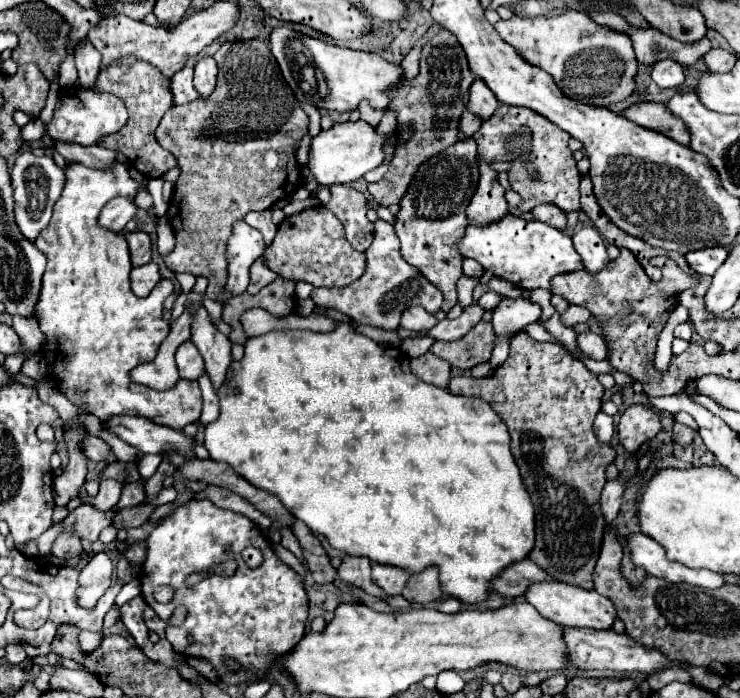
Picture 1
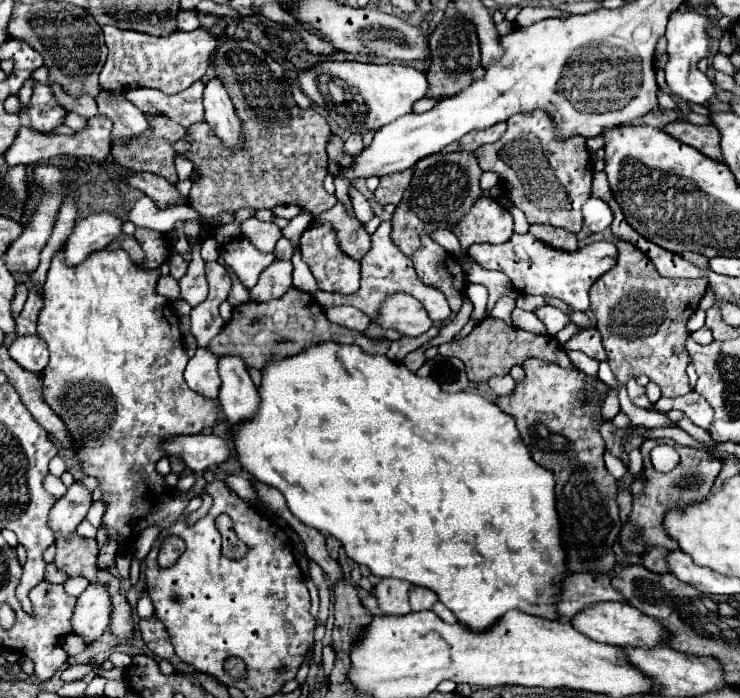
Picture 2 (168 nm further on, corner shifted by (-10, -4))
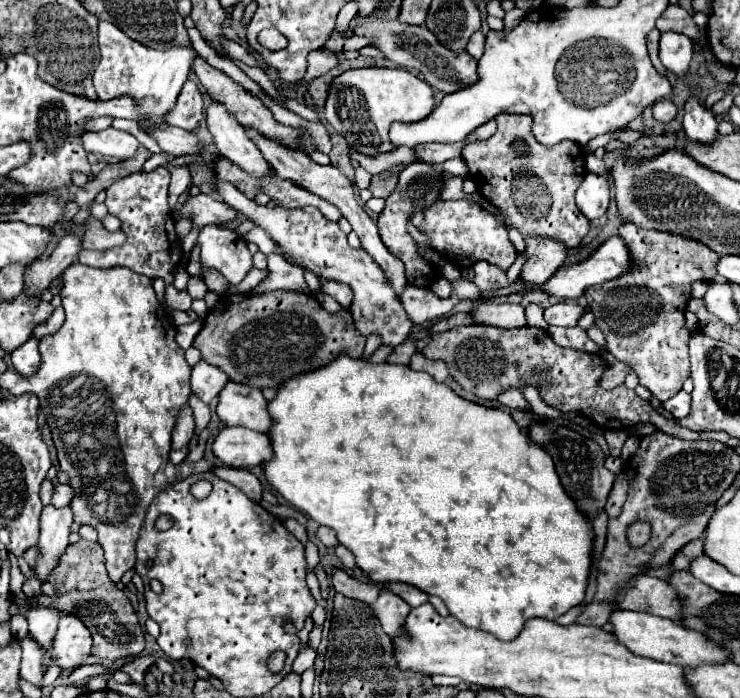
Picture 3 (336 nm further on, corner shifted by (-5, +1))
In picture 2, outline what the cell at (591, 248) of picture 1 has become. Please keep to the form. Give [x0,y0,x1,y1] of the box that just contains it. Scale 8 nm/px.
[584,198,612,232]

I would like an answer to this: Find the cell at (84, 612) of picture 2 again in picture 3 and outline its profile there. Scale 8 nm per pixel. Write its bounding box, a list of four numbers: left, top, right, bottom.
[51,615,91,669]

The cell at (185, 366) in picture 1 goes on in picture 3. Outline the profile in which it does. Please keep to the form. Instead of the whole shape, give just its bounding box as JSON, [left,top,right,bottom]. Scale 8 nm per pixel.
[191,361,227,403]

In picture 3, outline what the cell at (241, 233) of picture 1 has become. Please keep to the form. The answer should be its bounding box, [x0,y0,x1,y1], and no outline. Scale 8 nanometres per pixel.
[195,227,253,285]

